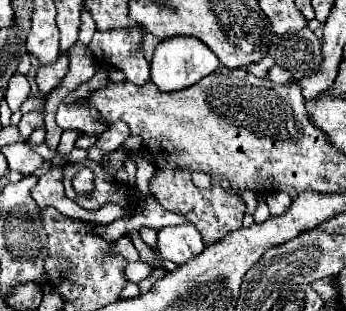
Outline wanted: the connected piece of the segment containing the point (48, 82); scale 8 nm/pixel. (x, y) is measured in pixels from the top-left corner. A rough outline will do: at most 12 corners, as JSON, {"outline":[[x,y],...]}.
{"outline":[[68,55],[38,69],[38,87],[46,95],[68,71]]}

